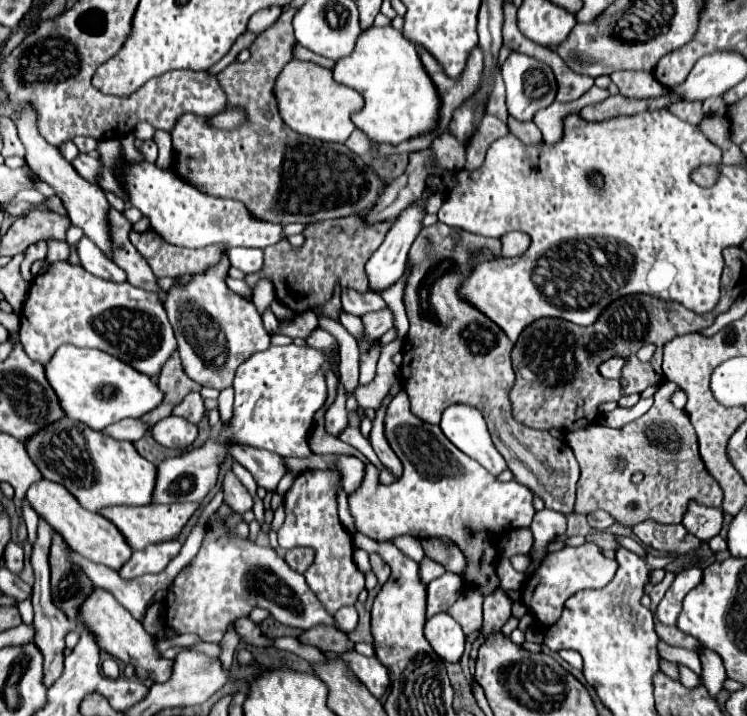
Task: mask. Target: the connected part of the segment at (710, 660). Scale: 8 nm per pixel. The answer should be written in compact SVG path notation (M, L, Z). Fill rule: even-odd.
M705 649L701 653L701 665L703 665L703 683L707 685L711 695L717 695L723 689L723 683L727 681L723 659L715 651Z

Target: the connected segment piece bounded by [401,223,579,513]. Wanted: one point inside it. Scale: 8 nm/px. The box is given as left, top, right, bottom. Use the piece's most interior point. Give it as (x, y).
(453, 352)

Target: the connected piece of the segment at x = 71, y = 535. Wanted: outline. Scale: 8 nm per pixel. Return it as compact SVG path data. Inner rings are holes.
M37 481L35 485L31 485L31 489L27 491L27 499L31 501L31 505L35 507L35 511L57 531L63 535L63 539L67 541L67 545L83 555L85 559L89 559L91 563L97 565L105 565L113 571L117 571L119 567L123 567L129 559L131 559L131 547L125 541L123 533L109 521L105 519L101 513L91 513L87 511L83 505L79 505L79 501L75 497L71 497L71 493L55 483L55 481Z

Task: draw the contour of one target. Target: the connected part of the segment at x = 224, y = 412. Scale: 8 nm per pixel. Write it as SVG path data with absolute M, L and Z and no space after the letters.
M227 387L221 391L219 395L219 413L223 421L229 421L231 413L233 413L233 387Z

